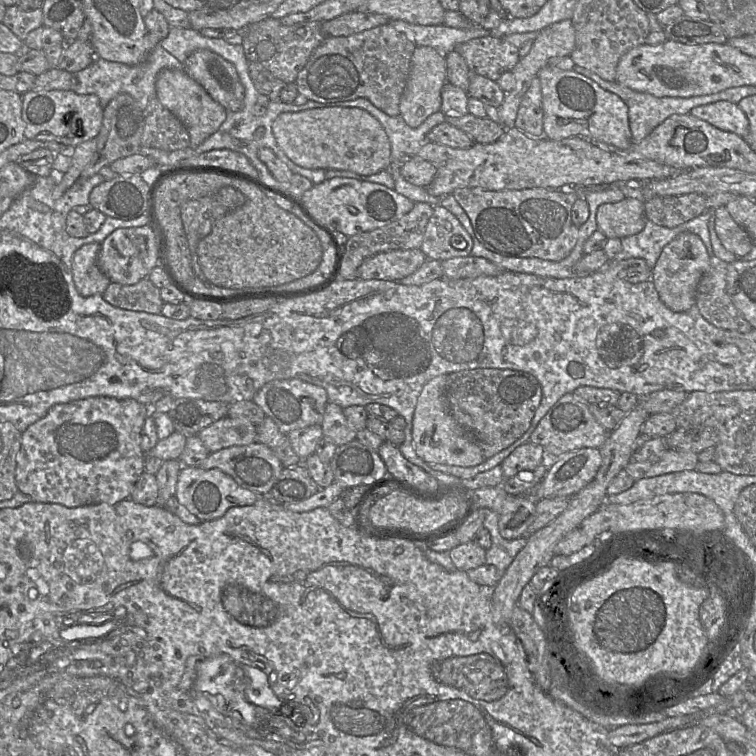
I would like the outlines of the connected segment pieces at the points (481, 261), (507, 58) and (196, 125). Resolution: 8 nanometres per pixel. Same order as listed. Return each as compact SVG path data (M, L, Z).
M455 257L441 261L443 276L450 280L498 276L506 269L481 257Z
M486 35L460 44L455 50L463 57L471 73L496 81L503 73L512 72L519 61L518 48L502 37Z
M163 69L156 78L155 89L157 100L187 129L190 138L189 147L193 149L214 134L226 119L226 110L184 70Z

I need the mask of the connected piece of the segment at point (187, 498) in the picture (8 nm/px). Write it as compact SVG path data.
M200 467L181 468L175 496L202 522L219 519L232 507L253 505L261 497L241 487L232 477L217 468L205 470Z

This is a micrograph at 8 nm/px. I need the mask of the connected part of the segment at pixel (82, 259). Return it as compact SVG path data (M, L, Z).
M85 244L73 255L73 280L77 291L84 297L103 294L112 282L98 266L100 245Z

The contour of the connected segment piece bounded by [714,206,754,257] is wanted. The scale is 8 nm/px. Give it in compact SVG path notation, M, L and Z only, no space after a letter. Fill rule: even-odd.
M725 206L714 210L715 231L724 248L741 257L747 255L754 244L747 231L731 217Z

